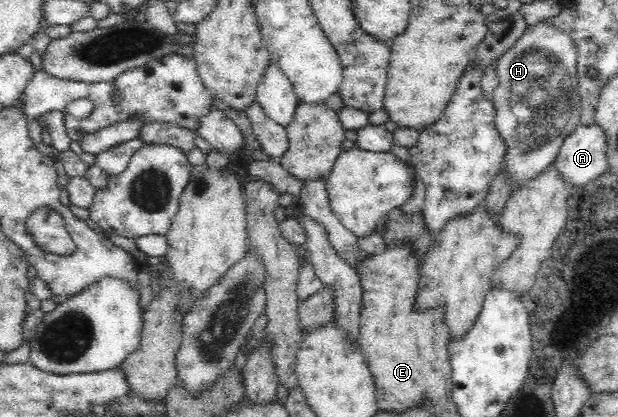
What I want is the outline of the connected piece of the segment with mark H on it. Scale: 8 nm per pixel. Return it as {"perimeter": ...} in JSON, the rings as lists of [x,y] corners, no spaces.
{"perimeter":[[[545,19],[537,21],[533,24],[528,24],[525,30],[520,34],[520,37],[515,41],[511,48],[508,48],[494,64],[494,71],[497,78],[497,83],[494,87],[492,101],[494,104],[493,124],[497,128],[497,135],[501,136],[501,141],[505,142],[505,158],[500,166],[500,172],[506,174],[507,183],[511,193],[517,191],[521,187],[525,187],[531,179],[537,178],[543,170],[551,167],[554,160],[560,152],[563,142],[575,131],[577,126],[580,126],[581,107],[580,96],[578,93],[578,74],[577,74],[577,41],[573,41],[573,37],[569,37],[569,33],[557,28],[553,24],[553,19]]]}

